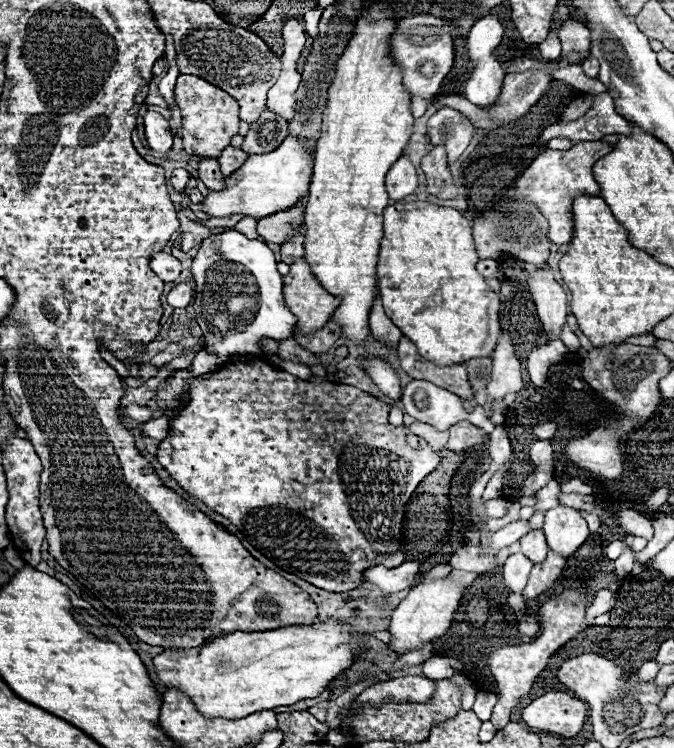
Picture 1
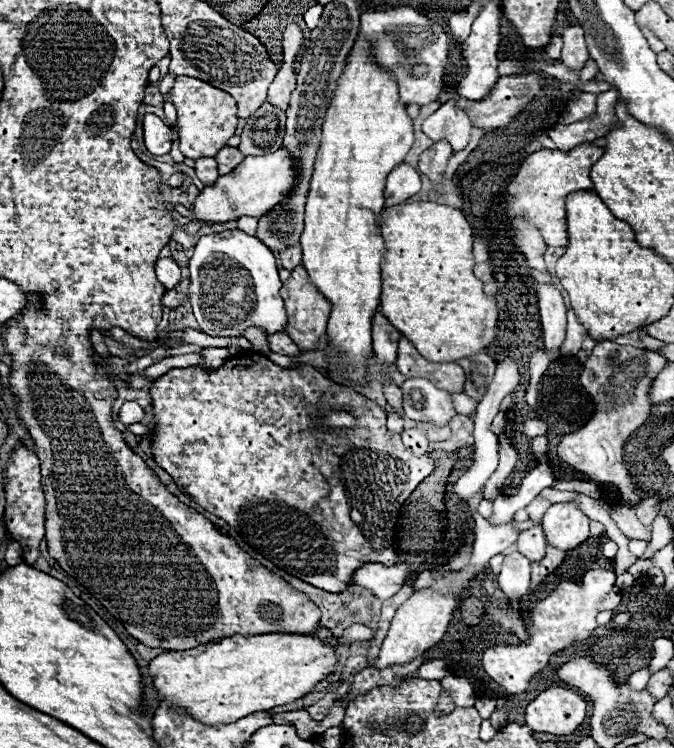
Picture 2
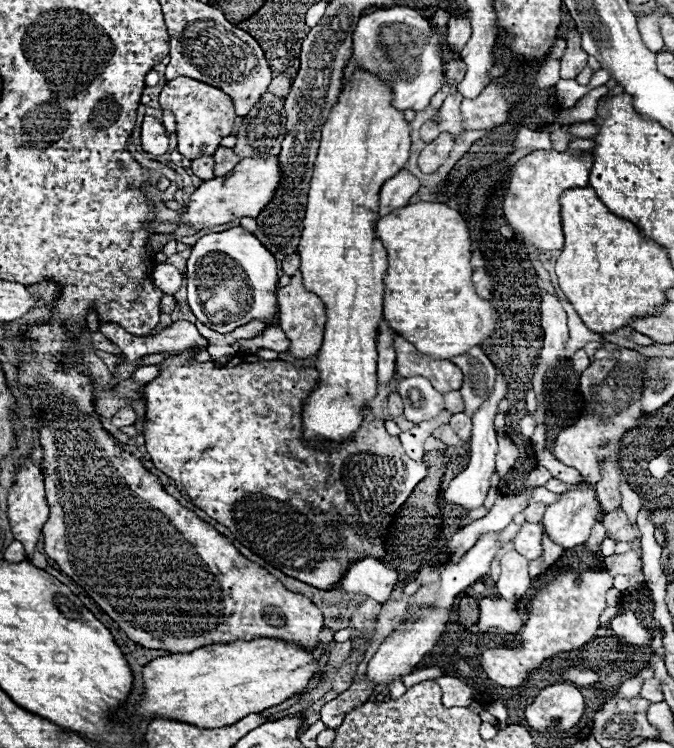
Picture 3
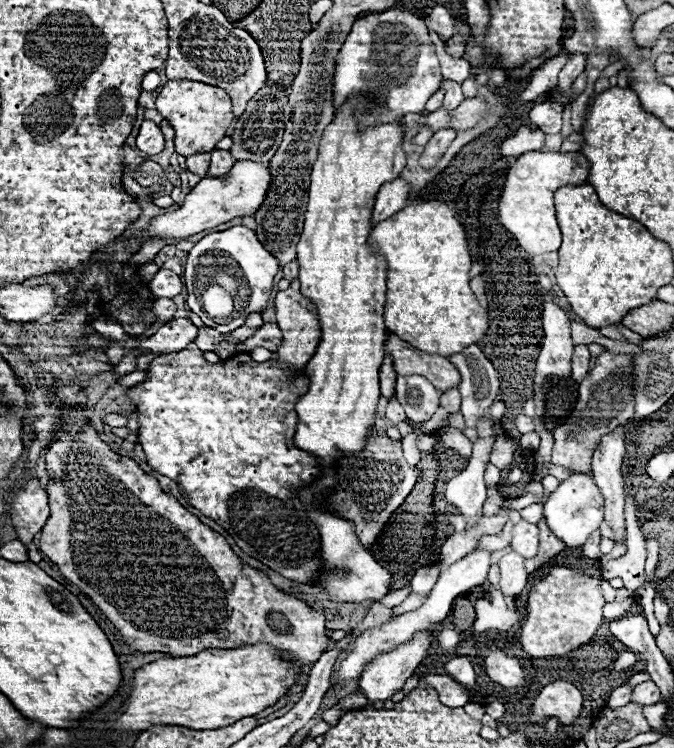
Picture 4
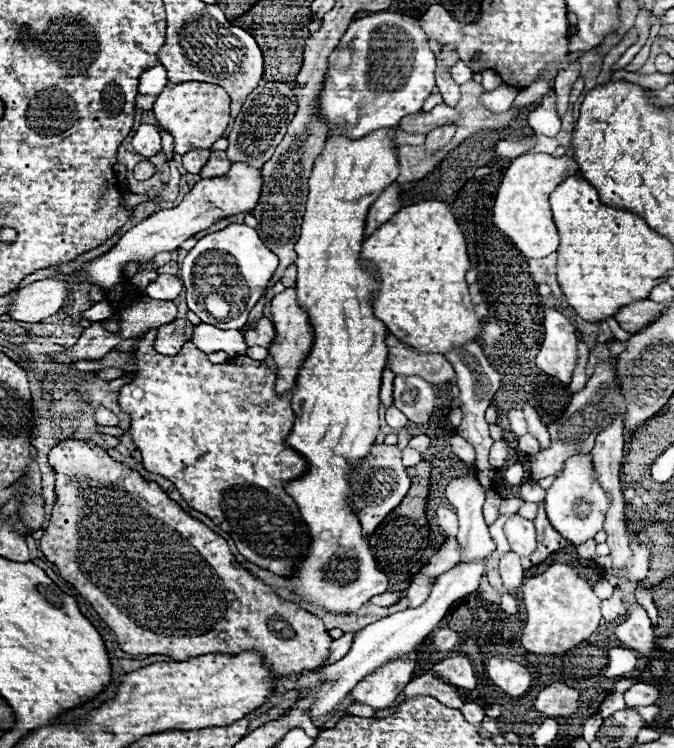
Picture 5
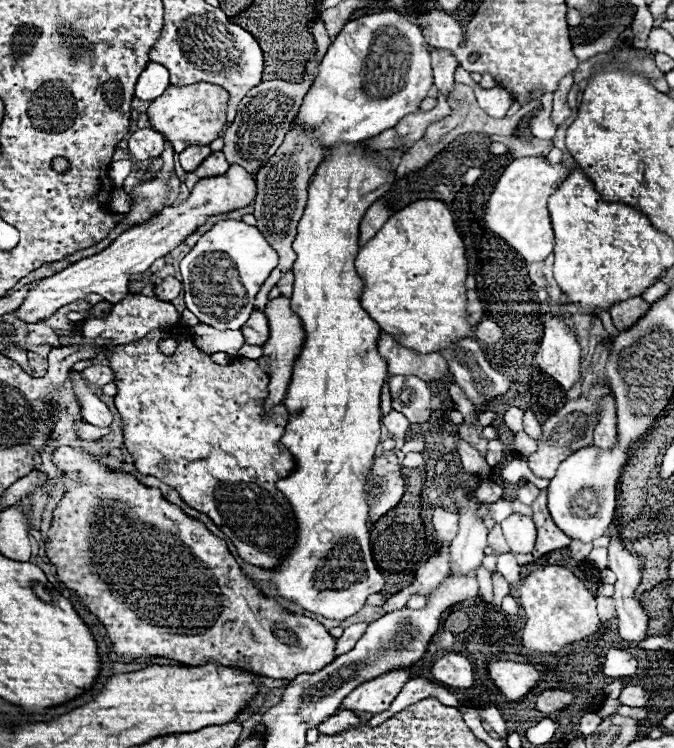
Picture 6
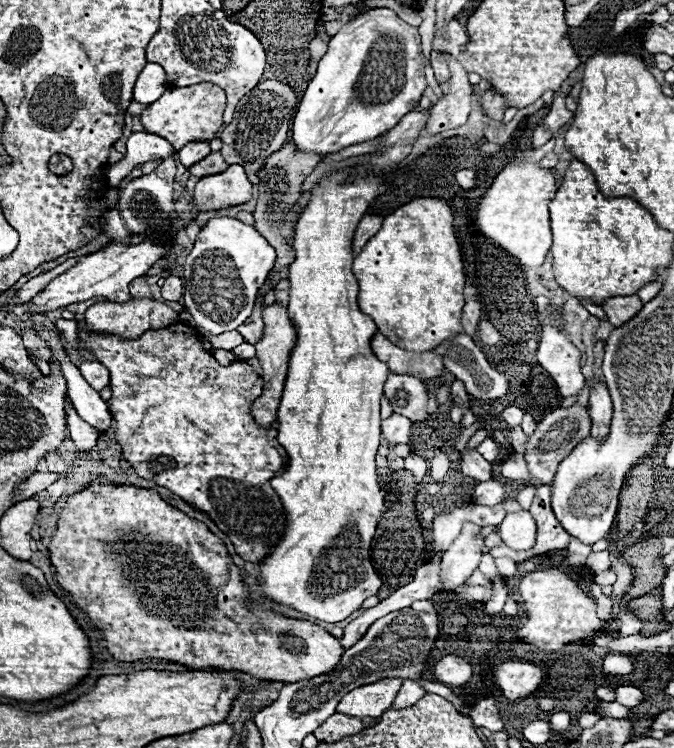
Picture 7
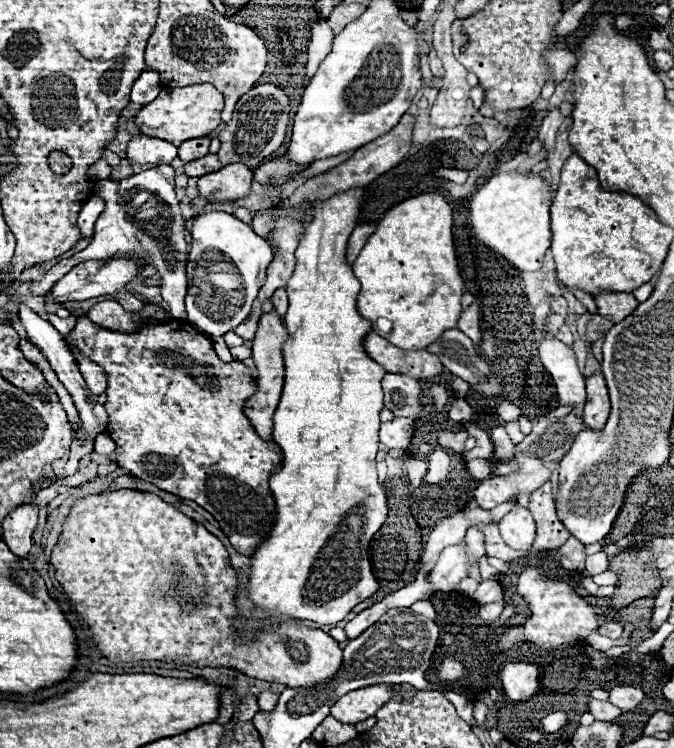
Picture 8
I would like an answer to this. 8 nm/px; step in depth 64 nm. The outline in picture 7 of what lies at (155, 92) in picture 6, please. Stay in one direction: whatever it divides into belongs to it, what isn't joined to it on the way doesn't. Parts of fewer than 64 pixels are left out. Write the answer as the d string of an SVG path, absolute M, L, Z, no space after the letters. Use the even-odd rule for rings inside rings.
M148 62L136 80L134 100L142 104L152 104L154 100L158 100L158 96L162 96L166 88L168 88L168 80L164 68L160 64Z

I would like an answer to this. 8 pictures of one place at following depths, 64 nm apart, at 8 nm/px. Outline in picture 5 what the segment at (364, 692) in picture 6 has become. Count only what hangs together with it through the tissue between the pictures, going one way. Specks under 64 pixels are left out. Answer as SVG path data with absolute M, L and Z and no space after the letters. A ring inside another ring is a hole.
M412 652L410 656L400 656L398 660L390 660L390 664L384 664L382 668L378 668L378 672L372 672L370 676L366 676L366 680L356 684L356 688L352 690L354 702L368 704L374 710L386 708L412 680L416 662L418 652Z

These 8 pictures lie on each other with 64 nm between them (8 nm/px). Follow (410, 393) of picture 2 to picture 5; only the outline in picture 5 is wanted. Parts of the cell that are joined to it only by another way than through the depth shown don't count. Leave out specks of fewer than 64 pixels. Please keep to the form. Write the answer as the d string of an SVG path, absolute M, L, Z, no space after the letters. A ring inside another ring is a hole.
M420 376L394 378L394 406L400 408L414 424L424 424L434 412L436 392L430 382Z

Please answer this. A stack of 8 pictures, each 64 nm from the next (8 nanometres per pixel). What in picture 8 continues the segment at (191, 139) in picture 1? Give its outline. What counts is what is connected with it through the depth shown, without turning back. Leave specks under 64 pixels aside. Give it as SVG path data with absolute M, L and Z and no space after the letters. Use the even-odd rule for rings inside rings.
M194 84L184 88L164 88L158 96L158 100L152 100L146 104L134 118L136 126L146 136L158 136L162 140L170 140L174 146L182 144L182 140L194 140L198 136L208 136L212 130L216 130L222 120L220 112L224 108L222 92L214 88L212 84Z

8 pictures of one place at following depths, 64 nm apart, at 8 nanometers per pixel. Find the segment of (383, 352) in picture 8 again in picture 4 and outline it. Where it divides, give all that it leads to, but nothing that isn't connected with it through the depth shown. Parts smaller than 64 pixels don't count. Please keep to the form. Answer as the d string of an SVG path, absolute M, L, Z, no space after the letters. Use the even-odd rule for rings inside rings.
M390 334L386 342L386 350L394 358L394 370L398 376L426 376L440 392L458 388L460 372L448 358L436 354L424 354L414 346L400 340L396 334Z

